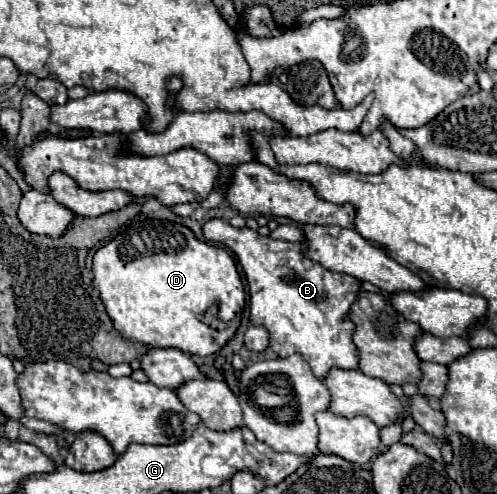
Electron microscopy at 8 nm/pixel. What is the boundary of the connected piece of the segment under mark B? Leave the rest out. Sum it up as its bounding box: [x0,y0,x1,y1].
[204,218,362,380]

